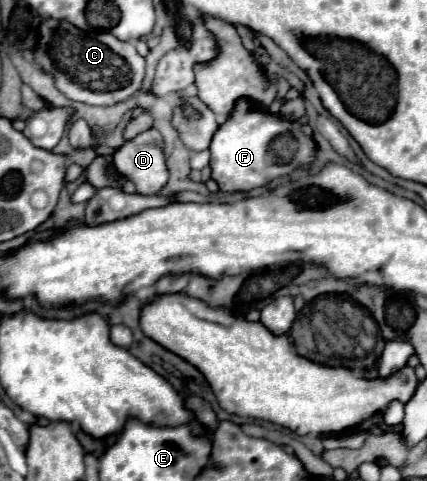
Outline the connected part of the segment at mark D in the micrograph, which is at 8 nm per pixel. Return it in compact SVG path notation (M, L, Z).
M150 127L126 141L116 151L116 169L136 185L138 193L158 193L168 181L164 141L158 129Z

